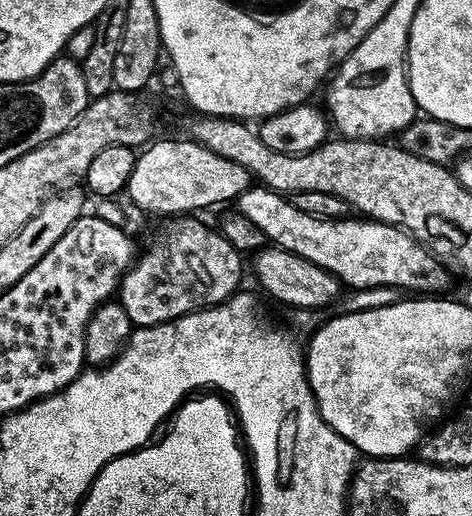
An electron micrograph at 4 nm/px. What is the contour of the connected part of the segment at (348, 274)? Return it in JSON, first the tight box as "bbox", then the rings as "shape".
{"bbox":[235,186,450,294],"shape":[[[251,186],[243,195],[237,197],[235,204],[249,221],[259,230],[263,230],[270,245],[287,250],[291,254],[299,254],[299,258],[307,258],[307,262],[315,262],[315,266],[323,266],[323,270],[337,277],[342,285],[349,287],[350,284],[350,289],[387,286],[398,290],[414,288],[417,291],[414,293],[417,294],[433,294],[436,293],[433,292],[436,288],[445,288],[449,284],[450,273],[446,265],[440,263],[437,257],[415,237],[404,232],[402,228],[396,228],[394,224],[385,224],[381,220],[368,218],[324,220],[318,216],[303,214],[303,210],[299,210],[292,199],[282,196],[279,192],[272,192],[264,186]]]}

